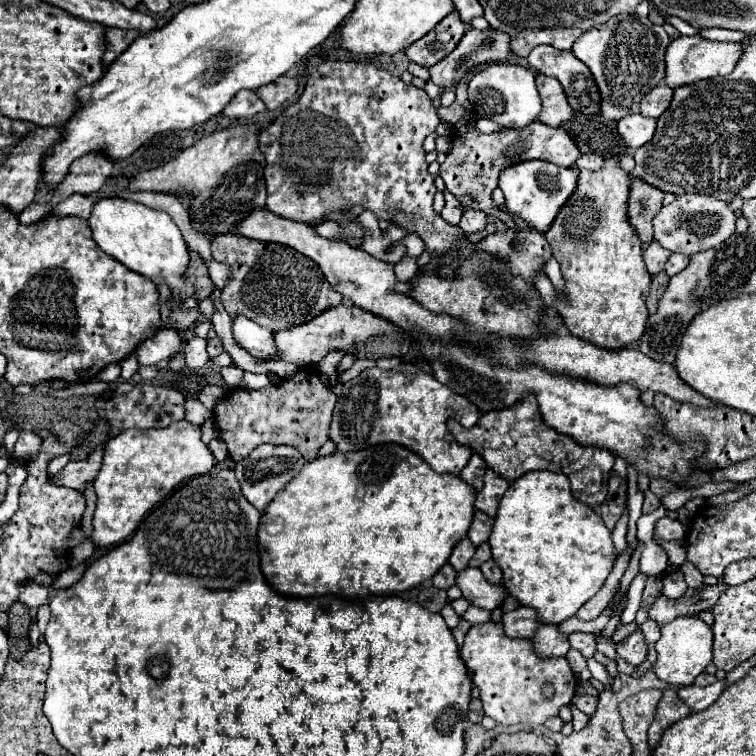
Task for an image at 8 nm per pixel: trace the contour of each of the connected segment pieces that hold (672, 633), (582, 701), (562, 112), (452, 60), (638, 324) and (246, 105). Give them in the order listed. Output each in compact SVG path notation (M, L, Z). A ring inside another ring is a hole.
M678 616L676 620L662 626L662 636L656 642L658 660L654 664L654 672L668 684L688 686L694 678L712 662L712 628L698 616Z
M574 696L574 698L572 698L572 704L576 704L584 714L592 716L594 710L596 710L598 698L594 698L594 696Z
M538 74L536 86L538 86L540 98L542 98L540 122L544 122L548 126L560 126L562 122L566 122L574 116L570 104L566 102L566 94L564 94L564 90L556 78Z
M468 28L464 38L452 50L452 54L448 54L444 60L440 60L438 64L434 64L430 68L430 80L434 84L438 84L440 88L452 88L468 72L476 70L478 66L486 66L486 64L494 64L494 62L506 62L508 58L510 58L510 36L506 32L500 32L500 30L494 30L494 28L488 28L488 30Z
M606 158L606 164L600 172L580 170L576 190L560 208L558 216L554 218L550 230L544 234L550 240L552 254L560 262L560 270L568 282L566 304L556 304L560 316L564 316L564 324L568 324L568 332L584 338L600 348L624 348L636 342L648 322L648 308L646 298L650 290L652 276L646 270L642 260L642 242L628 220L628 198L630 198L630 178L620 168L620 164L612 158Z
M238 92L232 100L230 100L230 104L224 108L224 116L228 116L228 118L238 118L238 120L242 120L242 118L252 118L254 114L258 114L258 112L262 112L266 106L264 106L264 102L256 96L256 92Z

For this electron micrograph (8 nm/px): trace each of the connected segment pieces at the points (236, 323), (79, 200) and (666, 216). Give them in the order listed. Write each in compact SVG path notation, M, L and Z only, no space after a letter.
M236 316L232 320L232 334L234 334L236 344L242 346L254 358L276 356L276 348L272 344L272 332L248 320L246 316Z
M72 194L66 200L62 200L60 204L56 204L52 208L54 214L58 216L78 216L78 218L88 218L92 212L92 204L96 198L92 196L84 196L84 194Z
M684 194L678 196L672 204L662 206L654 216L654 238L670 252L680 252L692 256L696 252L708 250L734 234L736 214L730 204L704 194Z

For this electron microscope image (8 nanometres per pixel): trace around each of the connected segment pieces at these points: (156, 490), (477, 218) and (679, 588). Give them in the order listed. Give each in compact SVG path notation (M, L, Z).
M180 420L168 428L152 432L124 430L106 442L102 468L94 478L98 506L94 512L92 540L98 548L124 542L134 534L142 518L170 492L180 488L190 478L208 474L214 468L214 454L200 436L200 426Z
M466 208L464 214L462 214L462 220L460 220L460 228L466 232L466 234L472 234L472 232L478 232L486 226L488 218L484 212L480 210L472 210L472 208Z
M676 570L676 572L672 572L672 574L666 574L666 576L662 578L662 584L664 584L664 586L662 586L662 594L664 594L666 598L672 598L672 600L684 596L684 592L688 590L686 580L684 580L684 574L682 574L680 570Z

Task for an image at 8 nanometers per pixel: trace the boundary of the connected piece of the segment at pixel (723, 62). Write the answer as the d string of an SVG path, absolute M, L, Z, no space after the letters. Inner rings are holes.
M680 36L670 42L666 50L666 76L664 84L670 88L692 86L700 80L712 80L716 76L728 76L742 54L740 42L710 42L702 36Z

